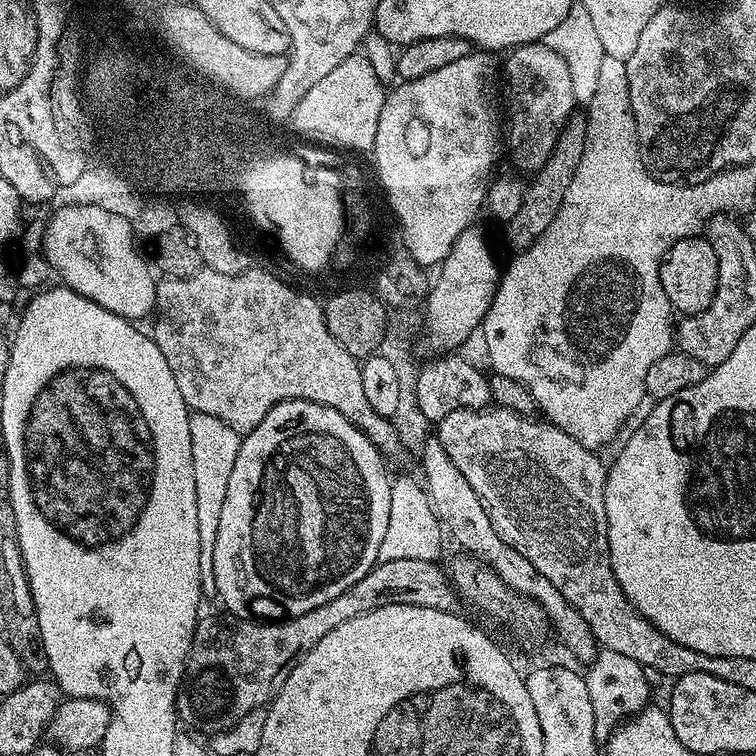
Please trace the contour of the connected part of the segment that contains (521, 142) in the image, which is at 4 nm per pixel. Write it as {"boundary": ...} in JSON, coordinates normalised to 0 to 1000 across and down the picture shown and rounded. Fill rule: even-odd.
{"boundary":[[[717,56],[687,58],[671,74],[672,81],[664,85],[664,101],[667,95],[672,104],[675,209],[683,221],[708,228],[725,212],[747,161],[761,147],[753,89]]]}

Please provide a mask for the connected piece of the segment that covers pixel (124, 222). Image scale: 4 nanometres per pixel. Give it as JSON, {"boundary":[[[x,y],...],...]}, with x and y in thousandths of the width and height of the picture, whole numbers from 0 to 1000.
{"boundary":[[[87,272],[75,274],[73,279],[61,291],[56,337],[62,353],[85,369],[81,370],[83,380],[97,381],[108,389],[108,394],[119,394],[119,399],[156,415],[163,423],[185,426],[189,418],[200,419],[206,405],[208,366],[201,365],[194,347],[180,329],[183,312],[176,292],[156,283],[146,283],[146,278],[135,278],[135,272]]]}

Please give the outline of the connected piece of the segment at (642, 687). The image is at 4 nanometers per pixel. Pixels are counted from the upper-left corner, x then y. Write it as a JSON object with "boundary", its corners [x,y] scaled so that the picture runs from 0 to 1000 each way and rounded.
{"boundary":[[[794,857],[772,889],[775,913],[779,914],[780,934],[786,940],[786,976],[791,985],[803,985],[811,966],[829,947],[840,946],[858,930],[862,907],[854,902],[853,884],[839,870],[812,860]]]}

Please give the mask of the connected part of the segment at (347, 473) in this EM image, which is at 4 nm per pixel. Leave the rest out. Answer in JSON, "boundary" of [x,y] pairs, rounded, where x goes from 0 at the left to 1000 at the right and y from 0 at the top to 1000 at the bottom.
{"boundary":[[[380,529],[364,534],[336,563],[336,569],[321,573],[315,595],[315,606],[310,606],[310,622],[304,622],[304,639],[299,647],[299,660],[294,668],[294,681],[288,689],[288,712],[283,716],[283,770],[286,788],[296,792],[296,799],[308,815],[343,817],[345,820],[373,820],[382,815],[405,812],[405,807],[415,807],[415,802],[427,802],[437,791],[447,791],[452,780],[463,780],[474,765],[500,745],[500,722],[505,722],[505,710],[511,706],[511,690],[516,690],[516,643],[519,635],[508,620],[509,610],[476,608],[481,603],[484,583],[475,574],[460,577],[459,565],[450,566],[444,577],[450,587],[471,608],[439,608],[439,556],[442,546],[438,540],[425,534],[413,534],[409,529]]]}

